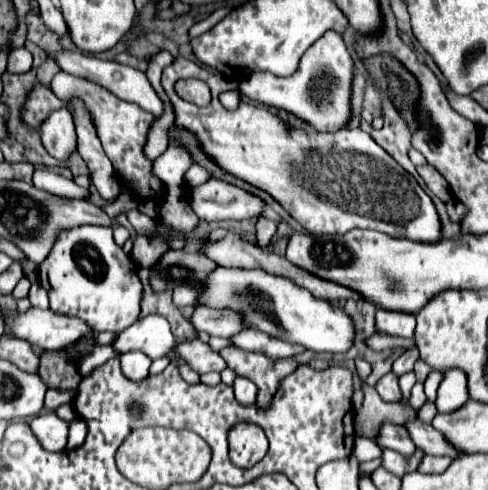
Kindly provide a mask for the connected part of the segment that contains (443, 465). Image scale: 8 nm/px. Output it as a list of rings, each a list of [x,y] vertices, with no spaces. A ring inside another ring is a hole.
[[[423,455],[417,471],[421,473],[443,473],[449,467],[451,459],[445,457],[435,457],[435,455]]]

